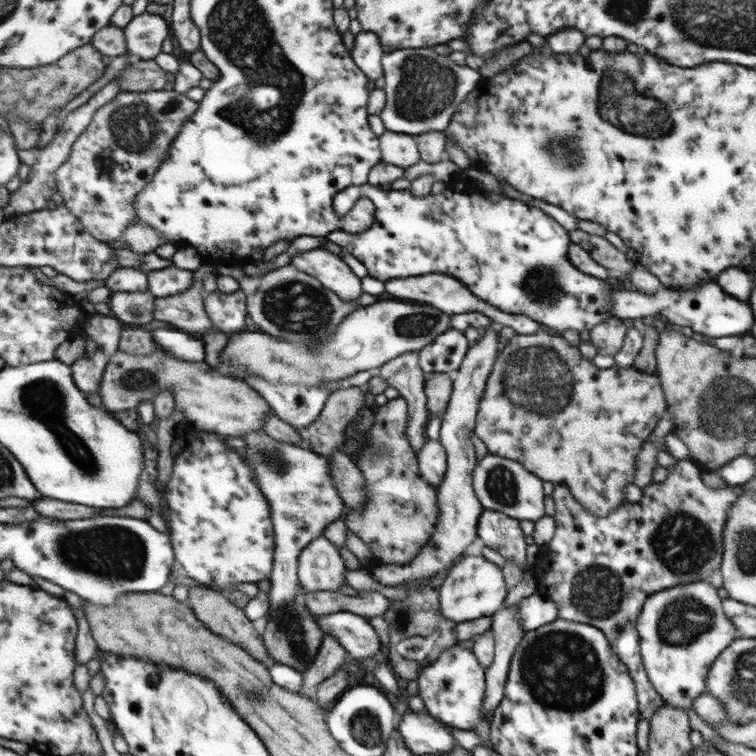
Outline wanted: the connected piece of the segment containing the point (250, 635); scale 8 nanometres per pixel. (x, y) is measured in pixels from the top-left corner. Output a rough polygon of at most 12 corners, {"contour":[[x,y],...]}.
{"contour":[[188,586],[208,629],[261,663],[271,658],[252,621],[225,594]]}

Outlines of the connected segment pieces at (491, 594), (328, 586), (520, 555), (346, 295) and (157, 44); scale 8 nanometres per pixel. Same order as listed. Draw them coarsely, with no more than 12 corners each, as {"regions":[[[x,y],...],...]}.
{"regions":[[[482,555],[451,566],[439,592],[454,622],[492,616],[506,598]],[[322,536],[302,549],[299,584],[340,592],[346,570],[336,545]],[[486,509],[478,530],[486,546],[527,572],[519,520]],[[324,248],[291,258],[344,302],[362,294],[360,278]],[[158,14],[136,16],[125,28],[129,53],[152,60],[174,34]]]}

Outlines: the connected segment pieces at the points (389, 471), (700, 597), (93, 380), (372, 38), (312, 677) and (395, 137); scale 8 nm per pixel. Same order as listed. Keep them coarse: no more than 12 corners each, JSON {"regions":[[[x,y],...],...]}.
{"regions":[[[407,402],[372,406],[357,465],[368,498],[342,518],[376,564],[409,564],[440,522]],[[709,580],[649,594],[635,623],[648,677],[691,708],[737,638]],[[101,346],[72,366],[77,386],[100,394],[109,362]],[[375,32],[355,35],[353,57],[370,80],[383,76]],[[326,634],[313,665],[303,672],[310,690],[344,663],[346,649]],[[386,130],[381,161],[403,169],[420,162],[414,135]]]}

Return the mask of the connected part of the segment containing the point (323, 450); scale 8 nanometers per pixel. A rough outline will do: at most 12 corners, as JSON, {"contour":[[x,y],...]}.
{"contour":[[364,389],[334,391],[310,426],[296,429],[323,456],[344,446]]}

